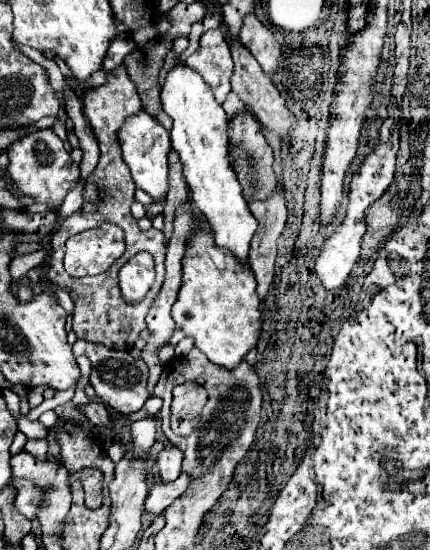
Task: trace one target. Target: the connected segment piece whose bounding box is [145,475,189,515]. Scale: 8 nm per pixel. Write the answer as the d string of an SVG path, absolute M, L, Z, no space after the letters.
M179 475L173 483L157 483L151 487L147 499L145 499L145 511L153 515L161 515L189 485L189 475Z

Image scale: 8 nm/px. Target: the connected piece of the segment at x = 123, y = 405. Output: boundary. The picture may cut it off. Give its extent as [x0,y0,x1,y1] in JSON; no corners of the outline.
[85,345,149,415]

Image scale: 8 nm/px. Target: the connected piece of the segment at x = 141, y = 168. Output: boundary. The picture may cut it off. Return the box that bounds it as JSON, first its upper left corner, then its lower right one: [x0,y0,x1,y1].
[117,111,171,201]

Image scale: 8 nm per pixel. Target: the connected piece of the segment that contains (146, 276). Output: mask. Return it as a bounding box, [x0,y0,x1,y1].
[119,251,155,303]

